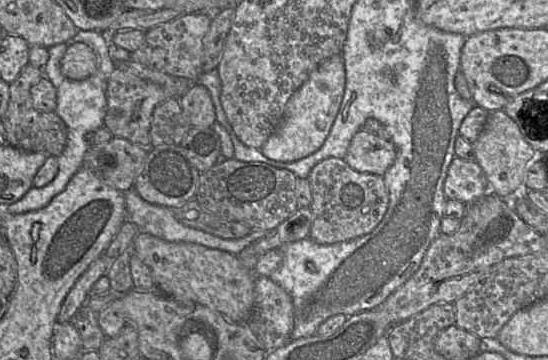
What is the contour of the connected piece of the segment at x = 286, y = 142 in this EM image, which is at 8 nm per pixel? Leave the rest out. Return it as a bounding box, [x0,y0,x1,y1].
[261,53,346,162]

